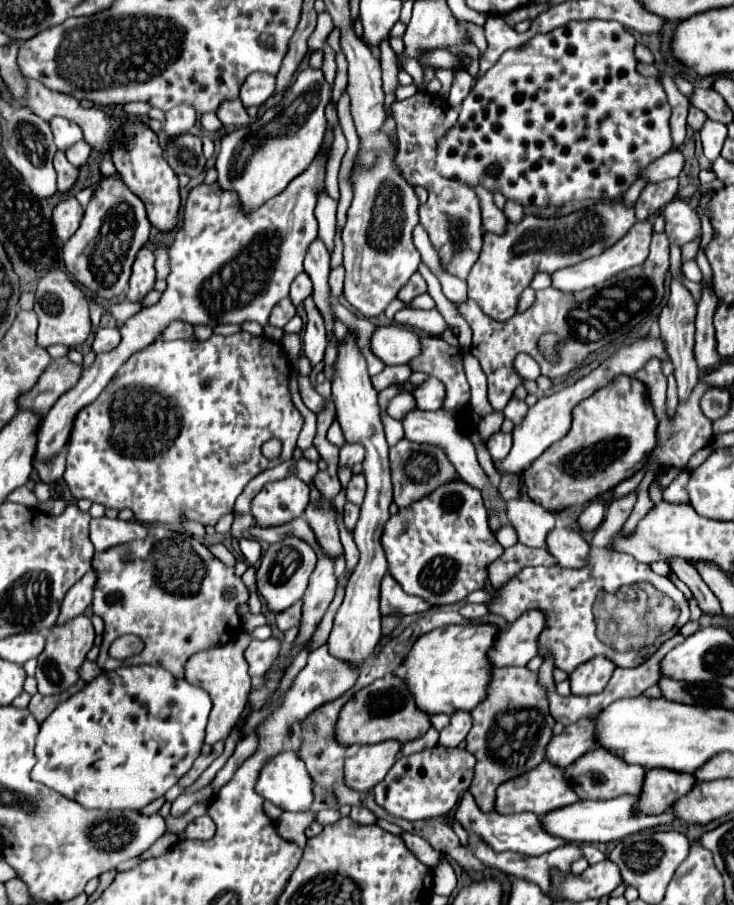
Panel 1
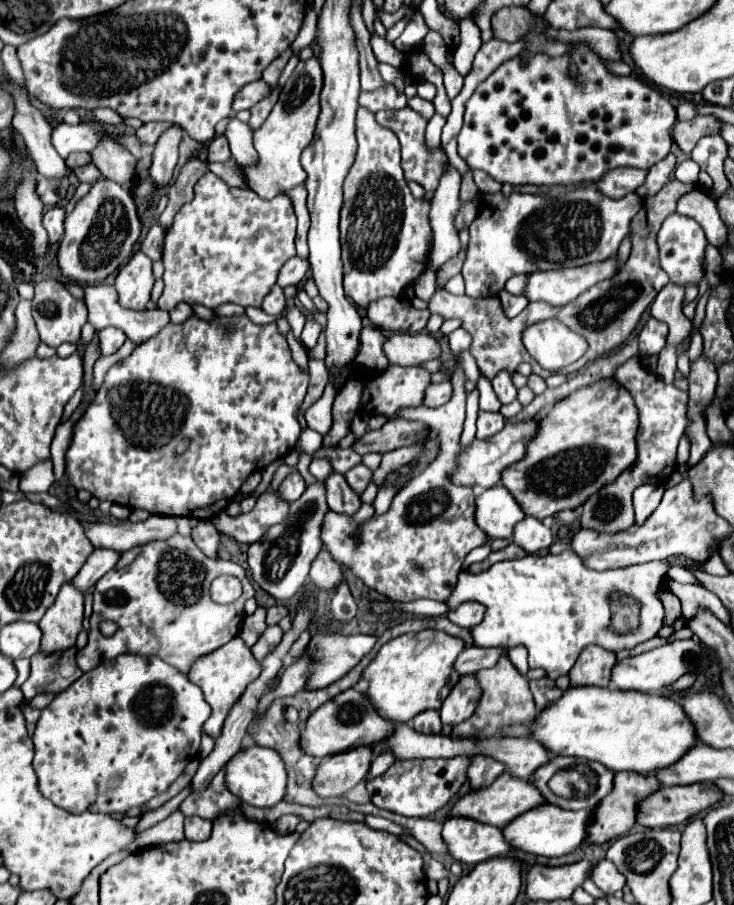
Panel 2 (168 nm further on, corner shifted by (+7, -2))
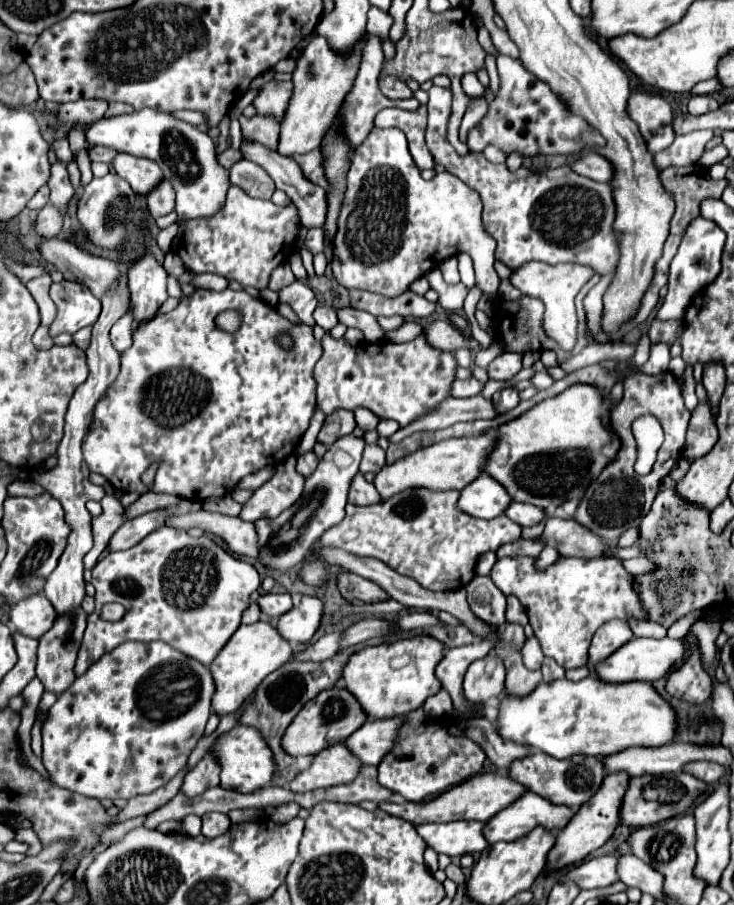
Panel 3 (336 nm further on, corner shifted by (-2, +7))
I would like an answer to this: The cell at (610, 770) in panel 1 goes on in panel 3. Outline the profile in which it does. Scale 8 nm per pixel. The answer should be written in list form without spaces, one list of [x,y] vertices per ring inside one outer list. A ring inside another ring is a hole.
[[[534,751],[526,755],[524,759],[512,761],[508,769],[508,777],[514,779],[516,783],[522,783],[528,791],[548,799],[554,805],[568,805],[572,809],[578,809],[584,805],[594,791],[598,791],[602,779],[604,779],[604,767],[598,757],[588,757],[588,755],[574,755],[570,759],[550,759],[550,755],[542,751]]]

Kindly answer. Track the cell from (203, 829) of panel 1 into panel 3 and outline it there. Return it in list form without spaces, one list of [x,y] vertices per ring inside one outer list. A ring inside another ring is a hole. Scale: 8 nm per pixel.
[[[210,813],[202,817],[202,835],[204,837],[218,837],[230,829],[232,821],[226,813]]]

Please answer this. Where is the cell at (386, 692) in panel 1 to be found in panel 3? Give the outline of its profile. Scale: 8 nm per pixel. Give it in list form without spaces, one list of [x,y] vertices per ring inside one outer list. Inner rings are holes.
[[[338,685],[318,693],[302,707],[302,711],[294,717],[294,721],[288,725],[288,729],[282,735],[282,749],[292,757],[316,755],[318,751],[344,741],[358,727],[362,727],[362,723],[366,723],[366,715],[362,715],[358,701],[344,687]]]

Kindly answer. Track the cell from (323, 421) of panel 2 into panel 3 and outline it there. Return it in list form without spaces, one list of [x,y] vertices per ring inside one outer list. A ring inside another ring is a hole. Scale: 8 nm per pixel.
[[[334,411],[334,415],[330,415],[330,419],[324,421],[318,441],[322,441],[324,445],[332,445],[336,439],[352,433],[354,427],[356,427],[356,421],[352,411]]]

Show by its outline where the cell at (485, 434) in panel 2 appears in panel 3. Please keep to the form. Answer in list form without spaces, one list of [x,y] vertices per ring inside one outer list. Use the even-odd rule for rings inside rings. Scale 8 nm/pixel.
[[[508,385],[508,387],[504,387],[502,391],[496,391],[496,393],[494,393],[494,403],[498,403],[498,411],[500,411],[500,413],[506,413],[506,411],[514,409],[514,407],[520,403],[520,399],[518,399],[518,389],[516,389],[514,385]]]

